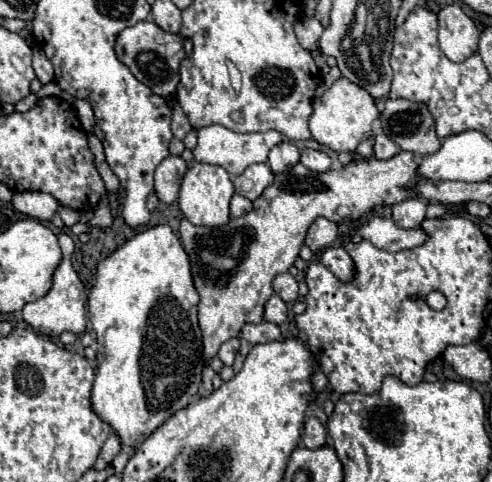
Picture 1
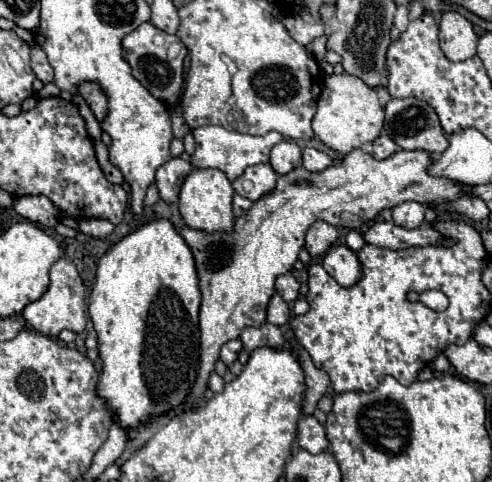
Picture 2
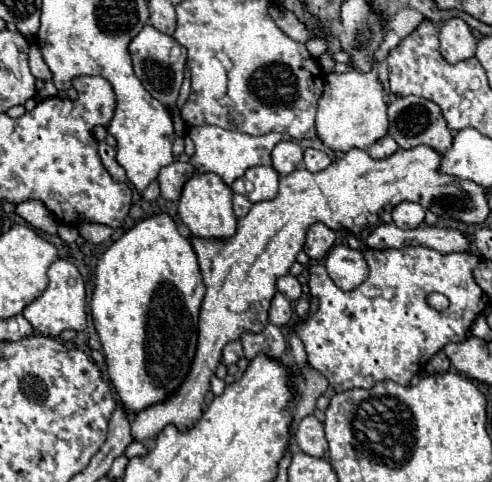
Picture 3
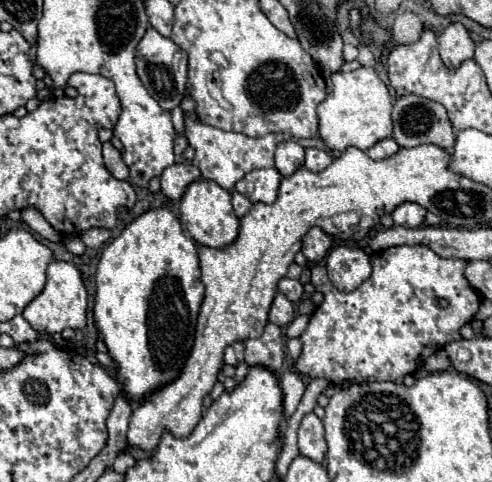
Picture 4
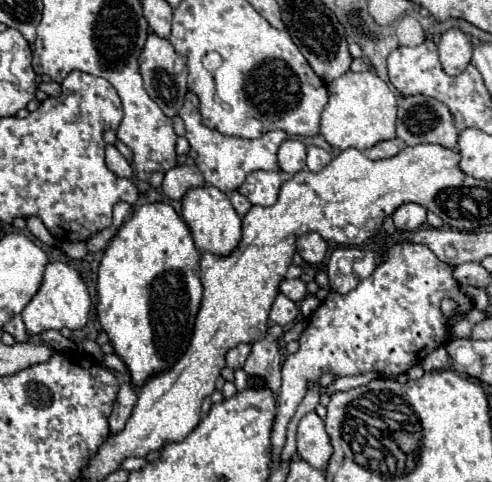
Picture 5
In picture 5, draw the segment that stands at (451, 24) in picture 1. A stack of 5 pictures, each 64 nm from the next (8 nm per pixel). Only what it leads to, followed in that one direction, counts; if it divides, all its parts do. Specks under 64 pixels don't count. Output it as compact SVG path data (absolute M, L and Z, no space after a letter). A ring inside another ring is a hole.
M452 28L446 34L442 34L440 44L438 44L438 54L440 54L444 72L450 76L458 76L470 64L472 44L466 38L466 34Z

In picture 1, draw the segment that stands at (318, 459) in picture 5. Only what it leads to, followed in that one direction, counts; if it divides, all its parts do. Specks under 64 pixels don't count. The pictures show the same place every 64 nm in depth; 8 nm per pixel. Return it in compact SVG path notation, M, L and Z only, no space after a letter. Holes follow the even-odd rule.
M308 416L304 420L304 434L302 444L306 448L322 448L326 444L326 428L318 422L316 416Z

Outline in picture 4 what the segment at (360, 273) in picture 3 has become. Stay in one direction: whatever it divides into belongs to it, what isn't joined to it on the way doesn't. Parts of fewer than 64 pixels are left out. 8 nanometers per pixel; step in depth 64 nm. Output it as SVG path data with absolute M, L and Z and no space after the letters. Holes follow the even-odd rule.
M336 246L326 258L326 268L332 284L340 292L356 290L372 272L370 256L360 248Z

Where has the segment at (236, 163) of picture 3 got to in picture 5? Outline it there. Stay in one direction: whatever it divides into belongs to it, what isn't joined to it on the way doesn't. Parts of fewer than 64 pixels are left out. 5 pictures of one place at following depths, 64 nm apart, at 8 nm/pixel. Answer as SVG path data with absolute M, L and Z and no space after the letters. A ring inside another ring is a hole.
M194 92L186 94L186 102L180 110L180 118L184 120L186 126L186 138L190 142L190 146L196 150L198 158L196 158L196 166L200 168L206 184L216 186L218 190L230 194L234 190L240 188L240 184L246 180L246 176L250 172L256 170L274 170L280 172L278 166L278 148L280 144L288 138L288 134L284 130L276 130L276 132L266 132L262 138L258 140L244 140L244 138L226 138L224 134L206 128L200 122L200 112L198 112L198 96Z

